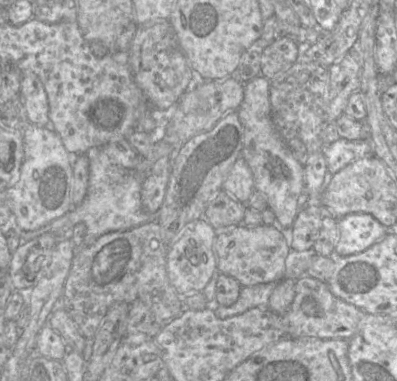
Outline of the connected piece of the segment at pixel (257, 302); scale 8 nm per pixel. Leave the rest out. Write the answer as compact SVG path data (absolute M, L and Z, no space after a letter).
M263 283L254 286L243 286L238 300L231 306L213 306L216 316L226 319L246 312L253 308L268 308L269 298L276 286L276 283Z

